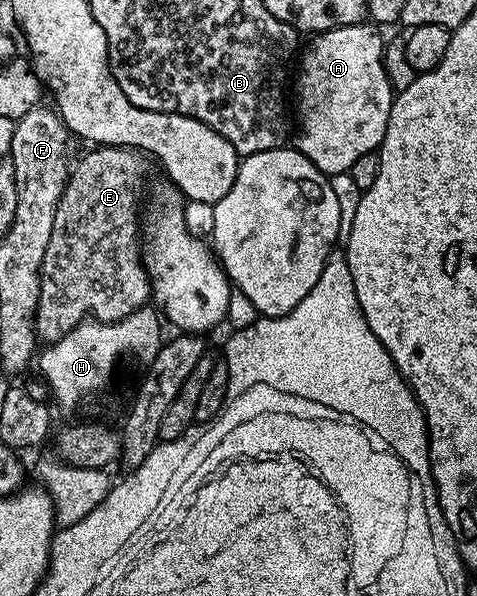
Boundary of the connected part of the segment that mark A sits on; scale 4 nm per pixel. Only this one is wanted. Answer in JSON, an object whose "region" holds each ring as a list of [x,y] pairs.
{"region":[[[364,22],[354,24],[353,26],[341,26],[337,30],[329,30],[321,32],[318,36],[310,37],[306,41],[305,47],[302,49],[301,55],[297,60],[297,68],[299,64],[299,77],[293,80],[293,96],[295,92],[296,104],[293,104],[293,112],[299,115],[299,133],[296,134],[295,140],[293,136],[294,147],[299,149],[301,154],[305,154],[305,158],[309,158],[309,162],[313,162],[313,166],[317,166],[317,170],[327,173],[328,177],[333,177],[339,172],[350,172],[353,162],[357,162],[357,158],[361,158],[361,154],[369,154],[375,152],[379,147],[379,143],[385,138],[385,130],[389,122],[389,110],[393,99],[393,89],[389,78],[385,74],[385,66],[383,65],[383,57],[385,49],[383,49],[383,40],[379,37],[380,29],[374,23]]]}

